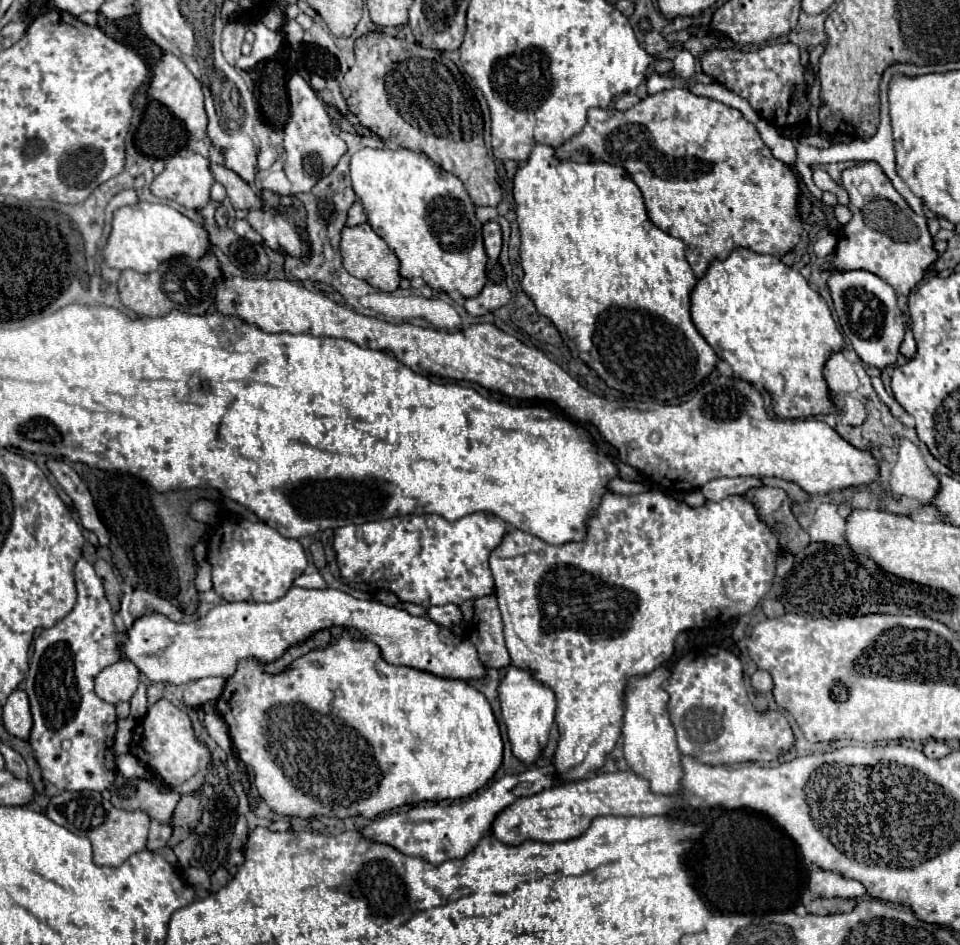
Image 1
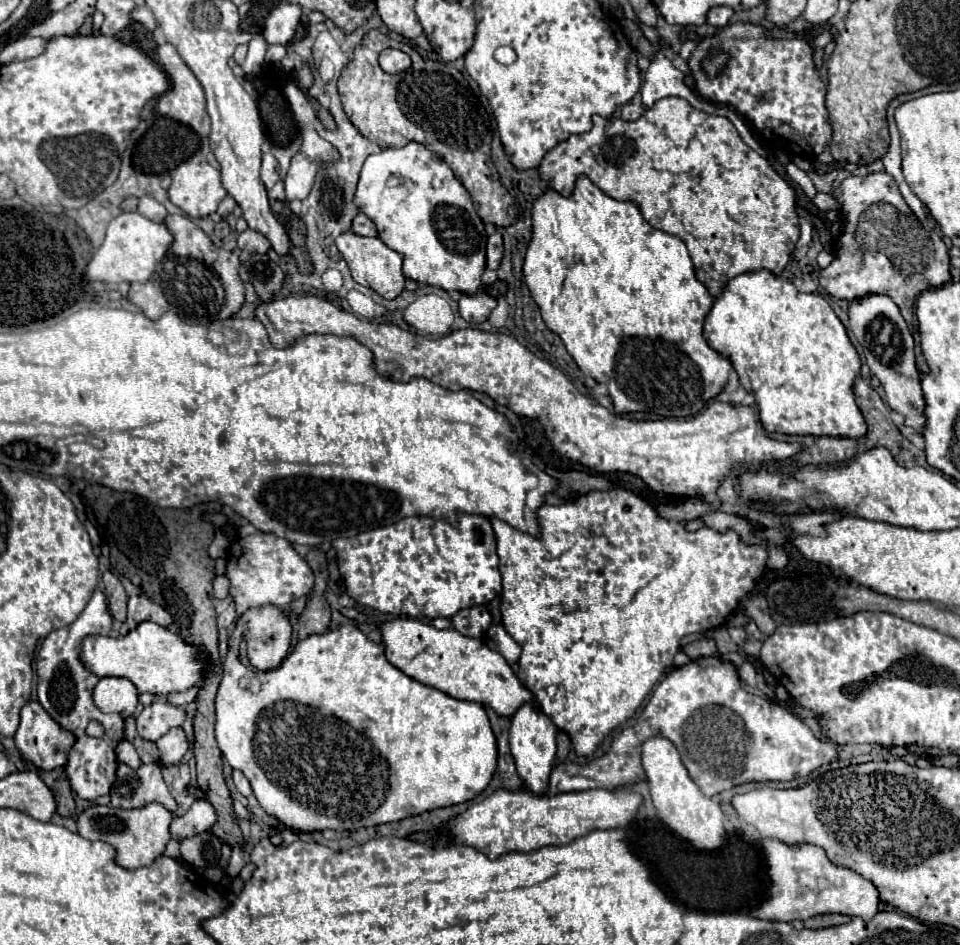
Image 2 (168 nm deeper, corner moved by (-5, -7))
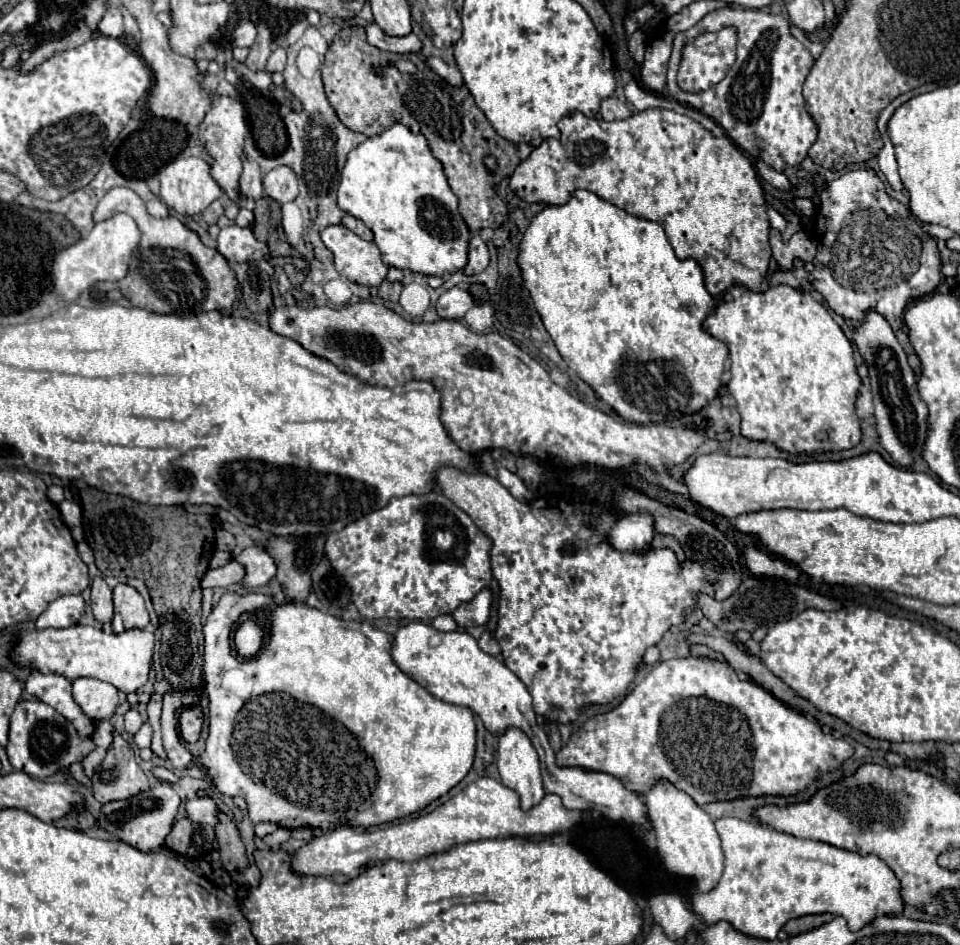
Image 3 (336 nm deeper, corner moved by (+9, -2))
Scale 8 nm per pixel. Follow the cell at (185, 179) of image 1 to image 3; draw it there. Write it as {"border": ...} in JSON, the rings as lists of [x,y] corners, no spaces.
{"border":[[[206,150],[195,153],[197,157],[177,157],[175,161],[171,161],[169,165],[165,165],[159,171],[159,181],[161,181],[161,199],[167,203],[167,207],[175,209],[179,215],[199,215],[205,211],[205,207],[209,207],[209,203],[213,203],[215,199],[221,197],[221,187],[211,179],[209,175],[209,163],[205,163],[203,159],[212,161]]]}

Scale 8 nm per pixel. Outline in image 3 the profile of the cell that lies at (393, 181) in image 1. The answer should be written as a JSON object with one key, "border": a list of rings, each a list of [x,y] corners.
{"border":[[[395,123],[381,135],[369,137],[365,143],[349,153],[347,163],[341,171],[337,203],[345,213],[361,219],[373,231],[373,241],[381,249],[385,265],[409,269],[425,277],[441,277],[443,273],[461,271],[467,263],[471,231],[457,211],[457,197],[453,195],[447,177],[443,175],[443,167],[431,155],[431,149],[423,135],[413,135],[407,127],[399,123]]]}

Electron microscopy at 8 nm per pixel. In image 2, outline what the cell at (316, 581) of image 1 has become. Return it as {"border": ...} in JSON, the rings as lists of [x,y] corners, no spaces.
{"border":[[[459,512],[457,526],[429,516],[409,516],[391,526],[367,530],[353,538],[333,540],[333,548],[337,550],[337,562],[347,584],[347,594],[361,606],[373,608],[381,614],[417,620],[433,620],[441,616],[451,618],[459,610],[487,604],[501,594],[495,534],[489,520],[481,514]]]}

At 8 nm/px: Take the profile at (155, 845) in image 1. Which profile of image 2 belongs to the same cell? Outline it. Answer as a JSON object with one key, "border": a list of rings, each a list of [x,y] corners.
{"border":[[[195,800],[185,816],[175,816],[171,822],[171,838],[183,840],[205,830],[211,830],[217,820],[215,808],[207,800]]]}

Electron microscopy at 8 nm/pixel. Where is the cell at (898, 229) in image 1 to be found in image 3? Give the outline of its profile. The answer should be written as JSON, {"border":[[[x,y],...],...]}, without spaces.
{"border":[[[871,169],[847,171],[839,179],[825,183],[819,197],[821,197],[821,207],[819,207],[819,217],[817,217],[819,245],[817,245],[817,255],[815,255],[815,263],[819,265],[815,265],[815,269],[809,273],[811,285],[823,295],[827,305],[841,317],[861,321],[863,311],[869,307],[881,313],[893,327],[899,343],[903,345],[909,357],[911,369],[915,371],[915,375],[919,375],[921,363],[913,347],[909,345],[907,333],[903,331],[903,313],[911,301],[923,297],[925,293],[935,291],[937,285],[941,283],[941,277],[943,277],[941,257],[939,257],[935,239],[929,233],[925,233],[923,227],[921,227],[921,237],[917,237],[915,231],[907,229],[903,215],[909,215],[909,209],[887,195],[885,185],[877,177],[877,173]]]}

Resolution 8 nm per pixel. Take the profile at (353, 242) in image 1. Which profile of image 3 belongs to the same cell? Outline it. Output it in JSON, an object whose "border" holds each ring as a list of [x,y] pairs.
{"border":[[[329,225],[321,231],[321,239],[335,257],[339,275],[353,283],[379,287],[387,277],[387,265],[381,261],[381,251],[373,241],[357,237],[343,225]]]}

